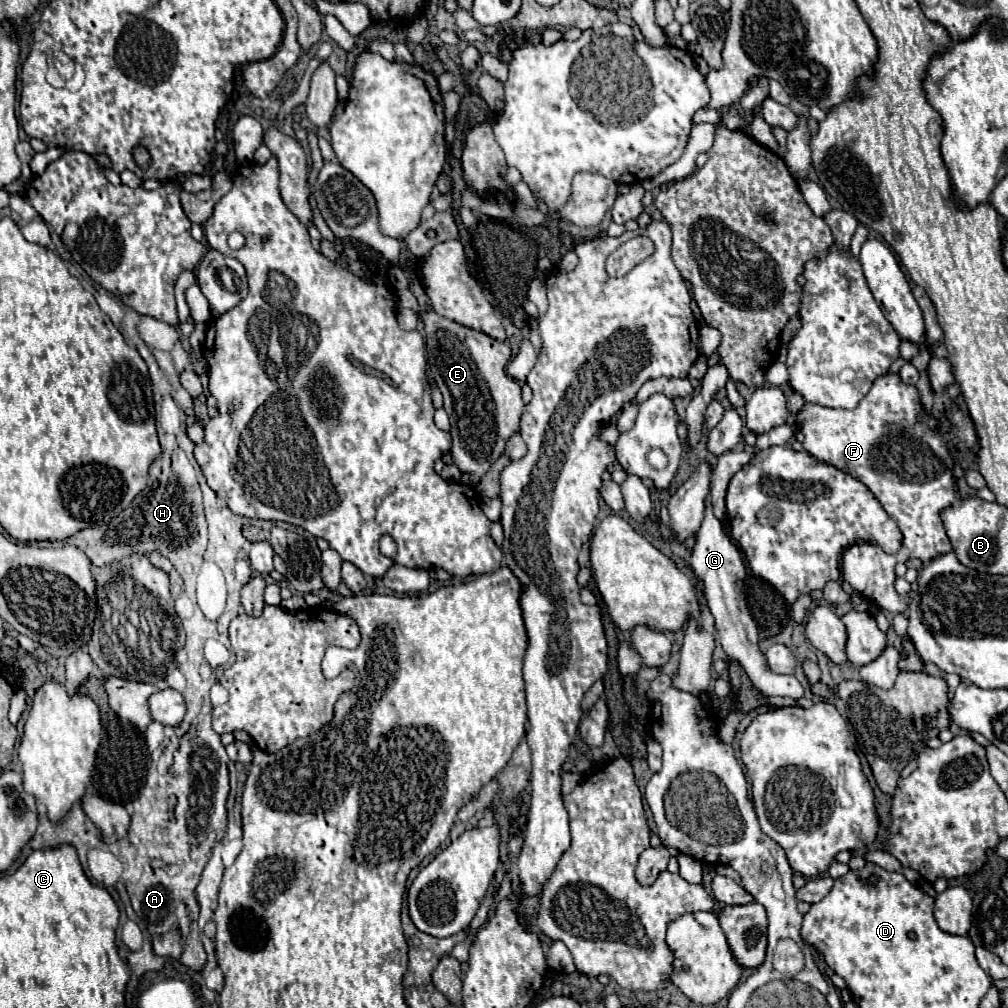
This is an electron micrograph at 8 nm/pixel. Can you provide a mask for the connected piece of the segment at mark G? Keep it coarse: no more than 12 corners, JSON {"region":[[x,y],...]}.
{"region":[[707,502],[689,558],[725,654],[765,696],[799,700],[767,670],[745,602],[747,566]]}

